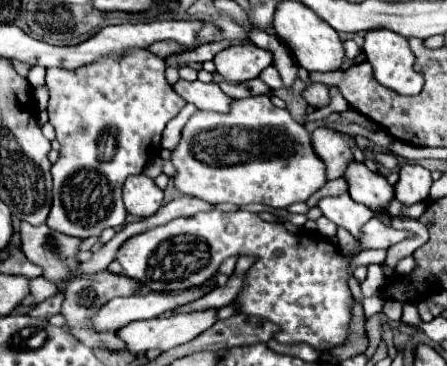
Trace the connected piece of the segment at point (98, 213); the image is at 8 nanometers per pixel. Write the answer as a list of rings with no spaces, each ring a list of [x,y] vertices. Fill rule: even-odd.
[[[147,49],[141,51],[125,51],[125,55],[121,55],[121,59],[117,59],[117,55],[113,55],[113,59],[97,59],[97,63],[89,63],[85,67],[79,69],[61,69],[61,67],[49,67],[47,69],[47,81],[49,81],[49,91],[51,91],[51,99],[49,99],[49,121],[55,127],[57,133],[57,141],[61,143],[61,153],[57,163],[51,167],[53,173],[53,207],[51,213],[47,217],[47,225],[53,231],[71,235],[71,237],[79,237],[79,239],[87,239],[93,235],[99,235],[103,229],[107,227],[123,227],[125,225],[125,217],[127,211],[123,207],[123,199],[121,199],[121,189],[123,183],[129,175],[137,175],[143,171],[143,167],[147,165],[147,159],[153,159],[159,153],[159,143],[161,143],[161,133],[165,129],[165,125],[185,107],[185,101],[175,93],[175,89],[165,81],[165,61],[157,59],[153,53],[149,53]]]

